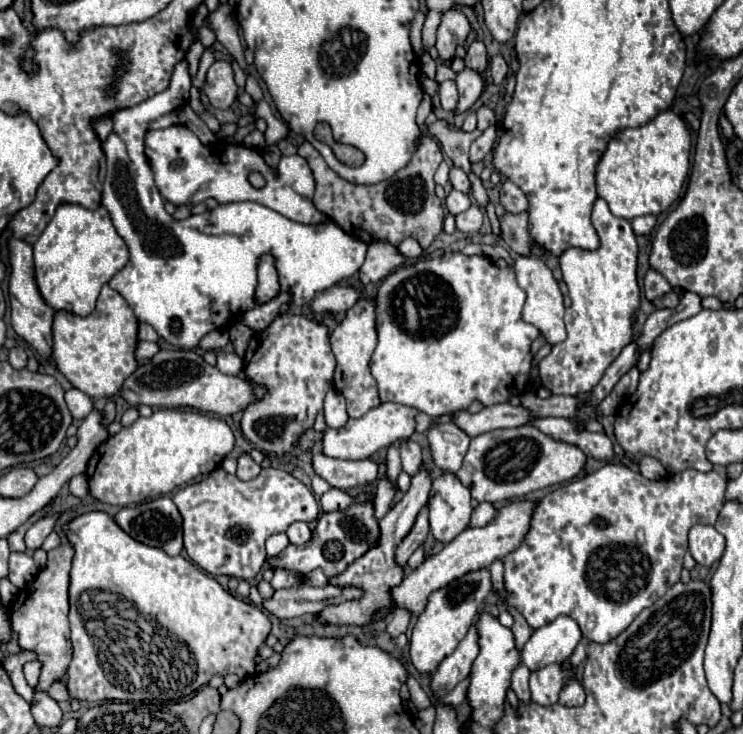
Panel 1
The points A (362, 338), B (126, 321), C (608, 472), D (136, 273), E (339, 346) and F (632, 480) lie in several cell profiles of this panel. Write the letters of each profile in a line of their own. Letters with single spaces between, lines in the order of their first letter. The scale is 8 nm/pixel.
A E
B
C F
D

